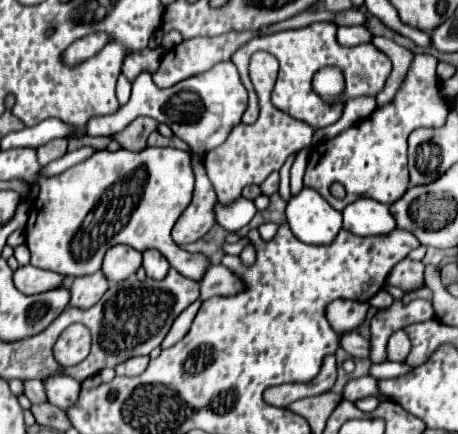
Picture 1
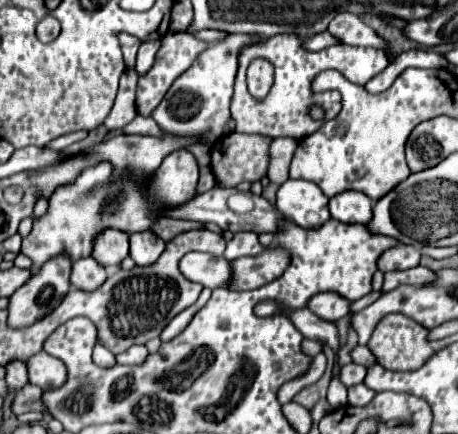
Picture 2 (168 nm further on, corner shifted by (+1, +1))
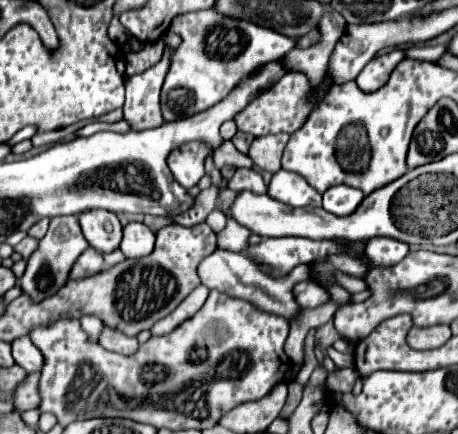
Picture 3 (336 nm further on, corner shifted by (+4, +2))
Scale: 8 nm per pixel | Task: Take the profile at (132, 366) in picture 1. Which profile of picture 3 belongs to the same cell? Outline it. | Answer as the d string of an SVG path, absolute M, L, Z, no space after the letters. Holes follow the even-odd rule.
M106 325L102 329L98 341L104 349L114 351L114 353L122 353L122 355L132 355L138 349L138 339L136 337L128 337L122 331L106 327Z

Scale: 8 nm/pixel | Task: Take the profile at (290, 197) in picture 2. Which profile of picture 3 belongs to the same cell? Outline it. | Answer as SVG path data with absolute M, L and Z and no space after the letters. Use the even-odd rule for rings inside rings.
M276 171L268 183L268 195L290 207L320 207L322 195L308 185L308 181L294 171Z

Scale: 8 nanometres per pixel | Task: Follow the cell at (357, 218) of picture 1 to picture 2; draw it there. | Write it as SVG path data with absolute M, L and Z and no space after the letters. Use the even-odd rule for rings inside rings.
M343 192L329 200L329 212L343 224L369 224L373 218L373 202L359 192Z

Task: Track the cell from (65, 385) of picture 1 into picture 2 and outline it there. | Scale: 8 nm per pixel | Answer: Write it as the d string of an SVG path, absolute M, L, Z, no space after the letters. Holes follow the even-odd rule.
M37 354L35 358L27 360L29 370L29 382L39 386L41 390L55 390L57 386L63 386L67 382L67 370L61 360L43 354Z

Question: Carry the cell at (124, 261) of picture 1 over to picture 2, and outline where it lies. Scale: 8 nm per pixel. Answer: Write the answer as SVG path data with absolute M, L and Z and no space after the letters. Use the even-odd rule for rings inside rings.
M105 230L105 234L99 234L99 238L95 238L93 258L101 266L115 268L127 256L129 256L129 236L127 234L119 234L117 230Z

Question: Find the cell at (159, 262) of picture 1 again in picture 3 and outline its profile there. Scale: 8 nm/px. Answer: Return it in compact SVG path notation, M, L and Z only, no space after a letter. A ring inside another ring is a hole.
M128 223L124 227L124 237L120 243L120 251L128 259L140 259L152 253L154 249L154 233L144 223Z

